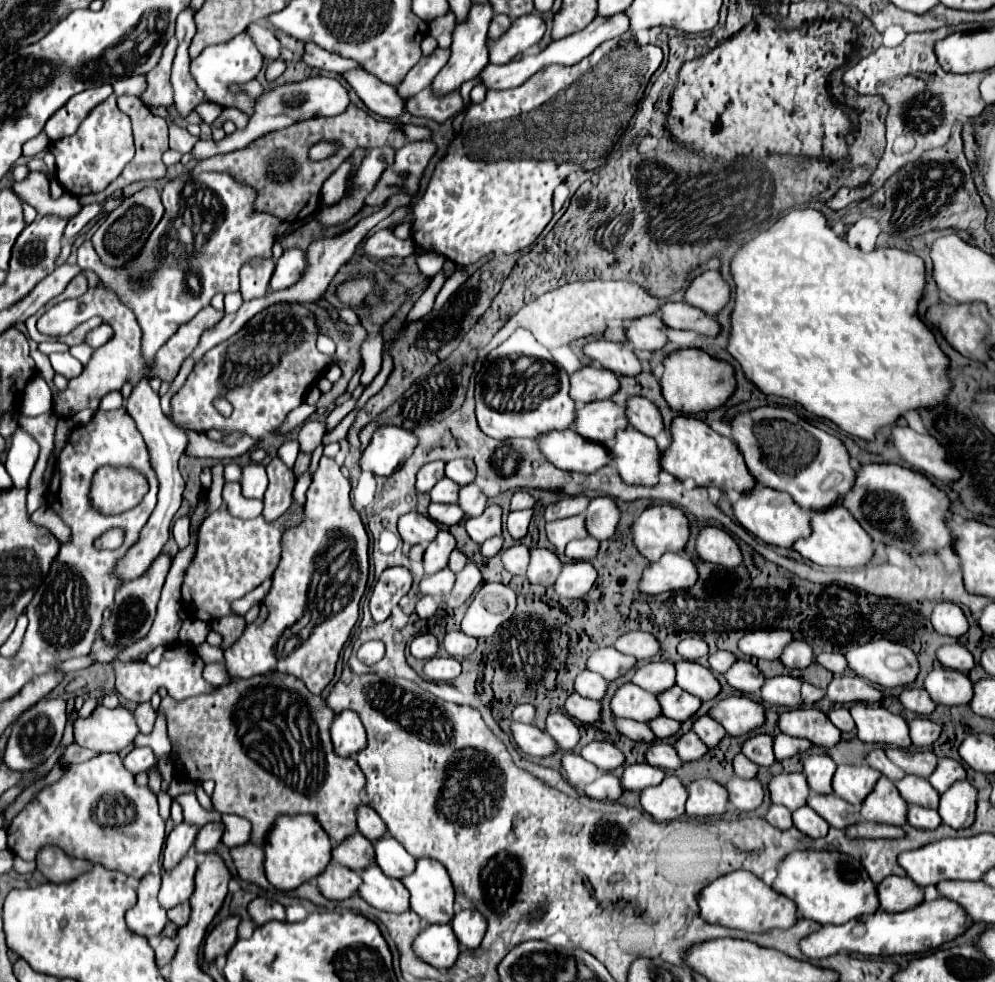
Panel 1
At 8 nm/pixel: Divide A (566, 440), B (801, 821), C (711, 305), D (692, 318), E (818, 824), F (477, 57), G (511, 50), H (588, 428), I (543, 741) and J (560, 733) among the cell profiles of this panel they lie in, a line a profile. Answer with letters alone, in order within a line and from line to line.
A
B E
C
D
F
G
H
I
J

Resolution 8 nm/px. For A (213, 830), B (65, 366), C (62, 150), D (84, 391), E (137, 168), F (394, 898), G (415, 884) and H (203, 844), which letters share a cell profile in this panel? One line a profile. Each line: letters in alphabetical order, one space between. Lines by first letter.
A H
B
C
D
E
F
G

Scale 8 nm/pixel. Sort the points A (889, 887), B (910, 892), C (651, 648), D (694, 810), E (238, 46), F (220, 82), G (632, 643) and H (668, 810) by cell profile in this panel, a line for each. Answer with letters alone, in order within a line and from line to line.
A B
C G
D
E F
H

